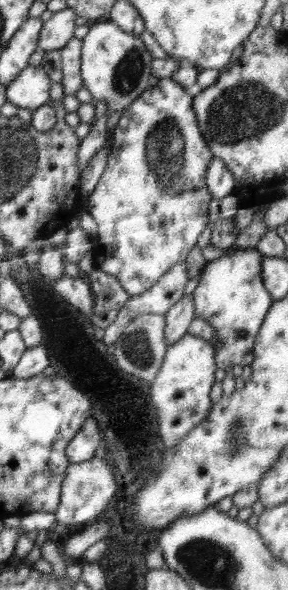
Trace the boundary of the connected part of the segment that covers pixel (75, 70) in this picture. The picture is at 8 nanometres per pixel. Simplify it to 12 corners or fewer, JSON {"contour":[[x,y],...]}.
{"contour":[[83,41],[60,49],[64,95],[84,86]]}

